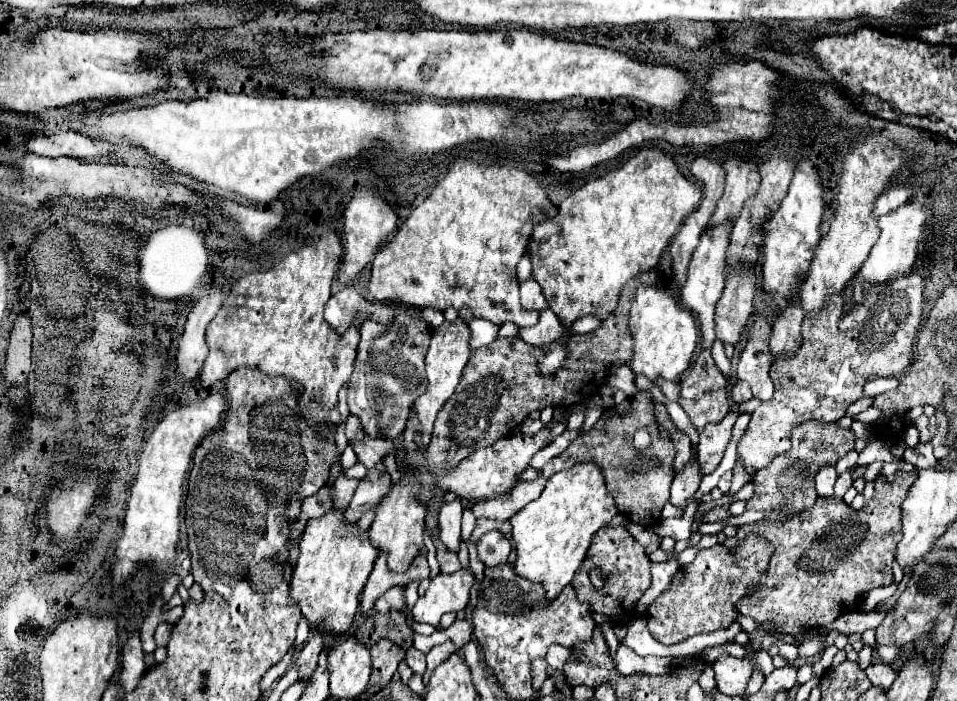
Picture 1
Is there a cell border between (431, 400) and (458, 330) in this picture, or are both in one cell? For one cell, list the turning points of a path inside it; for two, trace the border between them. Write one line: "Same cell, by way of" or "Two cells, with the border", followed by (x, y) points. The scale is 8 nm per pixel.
Same cell, by way of (447, 382), (459, 360)

